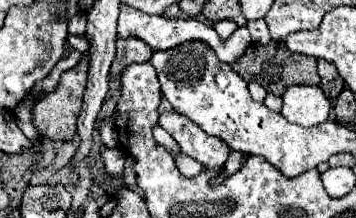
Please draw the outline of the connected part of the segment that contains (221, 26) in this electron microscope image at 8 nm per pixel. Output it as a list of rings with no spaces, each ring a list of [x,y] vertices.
[[[227,19],[227,21],[219,21],[219,23],[213,25],[213,29],[217,31],[217,35],[219,35],[221,39],[229,39],[237,27],[239,27],[239,25],[235,25],[235,23],[229,21],[229,19]]]

